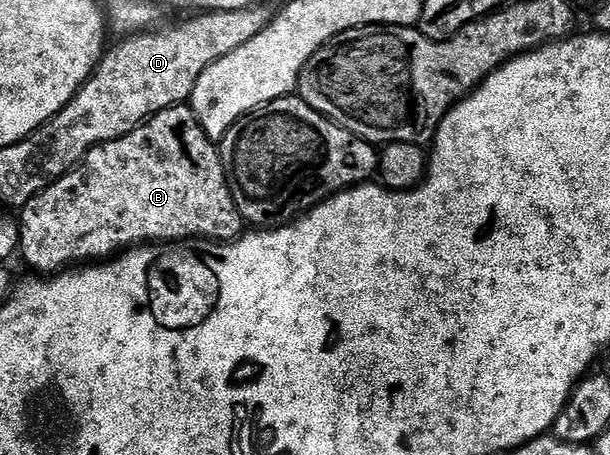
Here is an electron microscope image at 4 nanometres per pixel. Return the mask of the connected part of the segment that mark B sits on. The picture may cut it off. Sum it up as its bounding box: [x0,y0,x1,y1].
[17,103,245,274]

